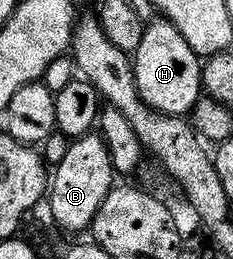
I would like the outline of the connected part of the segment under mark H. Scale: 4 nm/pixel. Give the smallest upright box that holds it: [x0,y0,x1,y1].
[132,18,203,117]

